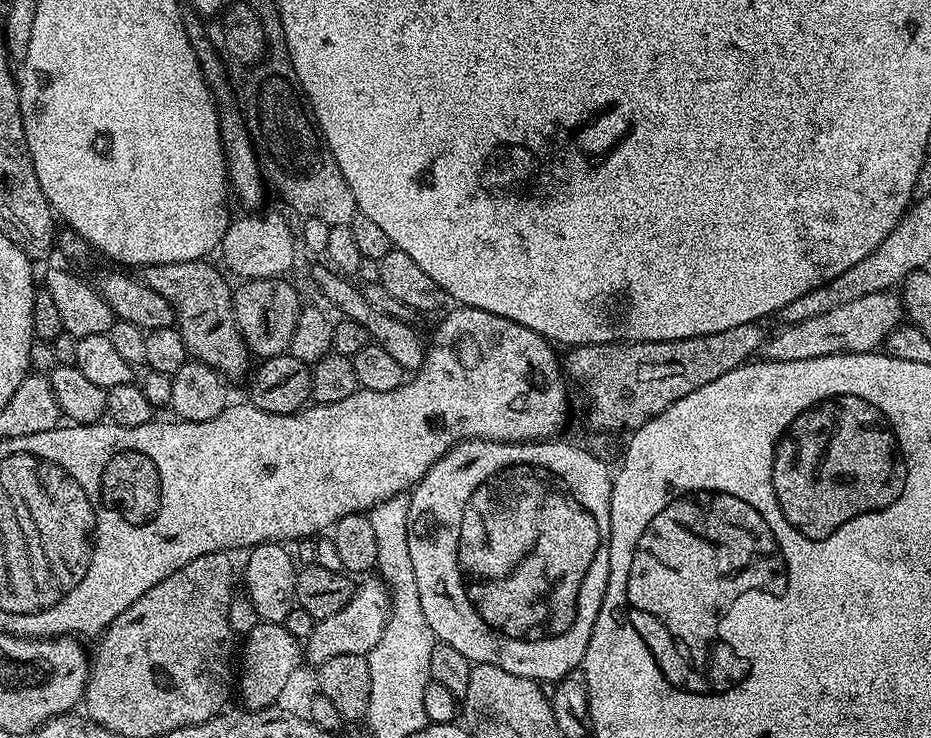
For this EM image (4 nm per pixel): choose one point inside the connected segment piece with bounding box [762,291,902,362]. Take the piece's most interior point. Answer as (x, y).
(861, 326)

